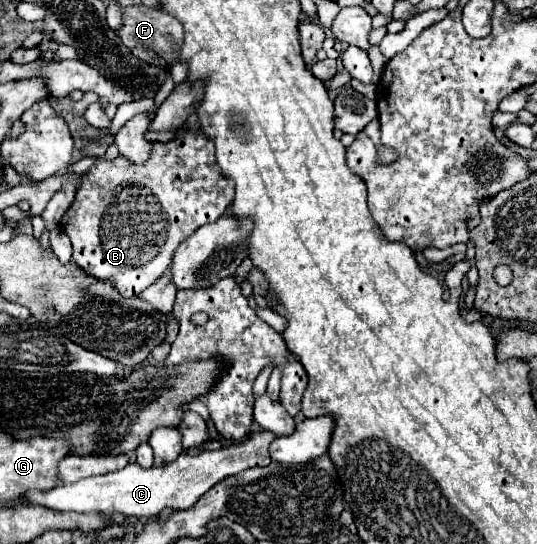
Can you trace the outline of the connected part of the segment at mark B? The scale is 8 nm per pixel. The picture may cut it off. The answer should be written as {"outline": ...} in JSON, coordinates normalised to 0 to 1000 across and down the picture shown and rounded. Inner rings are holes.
{"outline":[[[333,241],[330,244],[333,252],[315,259],[315,263],[285,263],[285,285],[281,292],[270,300],[270,303],[248,303],[240,300],[236,292],[229,289],[218,289],[210,296],[181,296],[158,322],[155,322],[155,333],[151,333],[151,344],[143,347],[143,358],[140,358],[140,369],[136,377],[128,381],[128,388],[117,395],[114,403],[114,421],[128,432],[132,447],[136,447],[136,469],[132,469],[132,483],[147,487],[158,502],[166,502],[169,509],[181,509],[188,517],[210,517],[210,528],[229,542],[229,546],[255,546],[263,535],[270,535],[277,524],[285,524],[318,487],[318,472],[330,458],[330,450],[352,436],[356,428],[363,428],[374,414],[389,410],[389,406],[404,406],[419,384],[430,377],[434,369],[434,336],[426,329],[415,325],[415,318],[408,314],[404,300],[400,300],[400,270],[397,270],[397,259],[385,256],[378,244],[371,241]]]}

